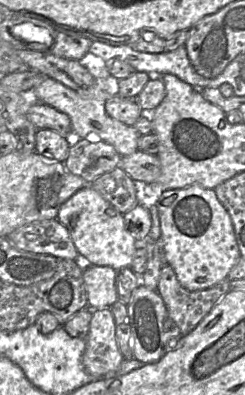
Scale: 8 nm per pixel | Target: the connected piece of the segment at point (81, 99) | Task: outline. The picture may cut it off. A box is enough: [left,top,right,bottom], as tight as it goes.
[35,77,141,156]

